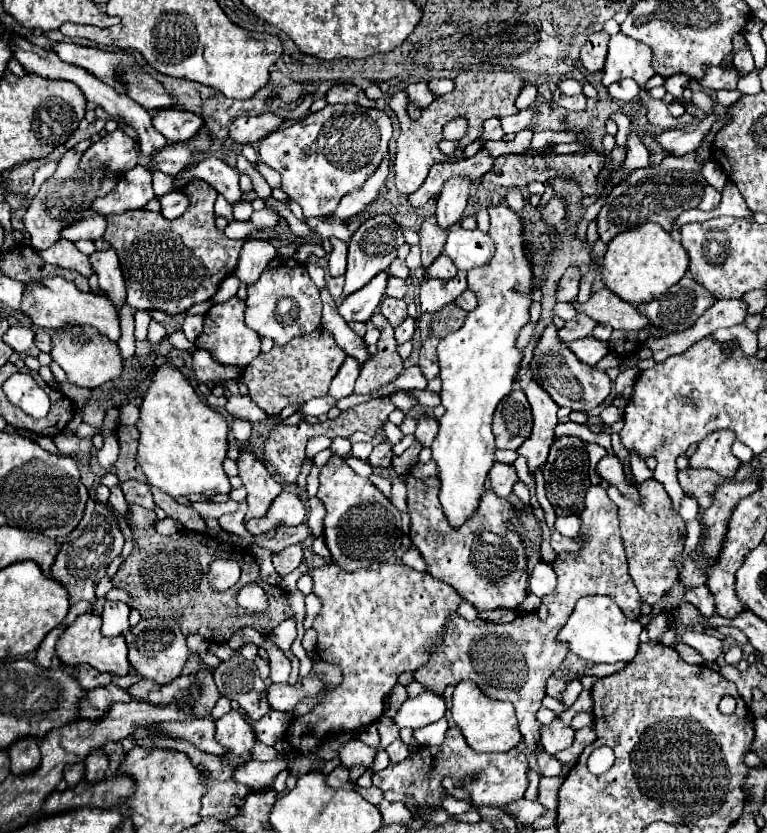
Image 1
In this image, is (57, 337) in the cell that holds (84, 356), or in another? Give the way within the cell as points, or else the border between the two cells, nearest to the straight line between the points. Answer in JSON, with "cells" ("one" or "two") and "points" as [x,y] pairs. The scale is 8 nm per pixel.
{"cells":"one","points":[[81,356],[65,355]]}

